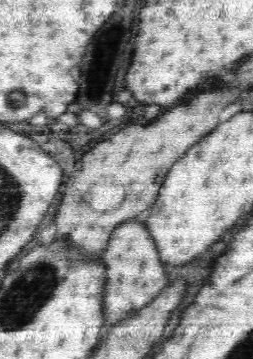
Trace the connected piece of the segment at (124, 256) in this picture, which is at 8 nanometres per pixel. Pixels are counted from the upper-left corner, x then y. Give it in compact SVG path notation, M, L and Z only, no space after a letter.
M140 220L126 222L112 232L104 262L108 262L108 314L104 314L104 318L108 318L106 324L113 325L112 322L116 323L124 314L129 315L130 310L146 306L168 284L164 266L158 260L156 244Z

